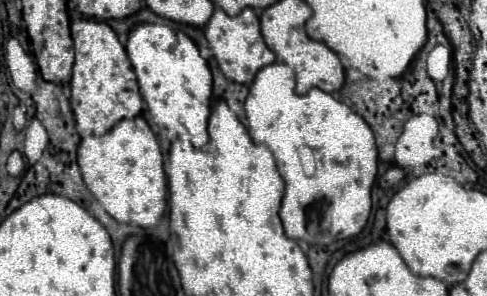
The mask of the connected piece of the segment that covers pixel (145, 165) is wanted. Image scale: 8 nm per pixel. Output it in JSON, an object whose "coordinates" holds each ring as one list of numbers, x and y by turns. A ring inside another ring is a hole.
{"coordinates":[[141,114,121,118,103,136,85,136,77,150,77,164,87,188,113,218,139,226,155,226,159,222,165,212,167,178,157,136]]}

